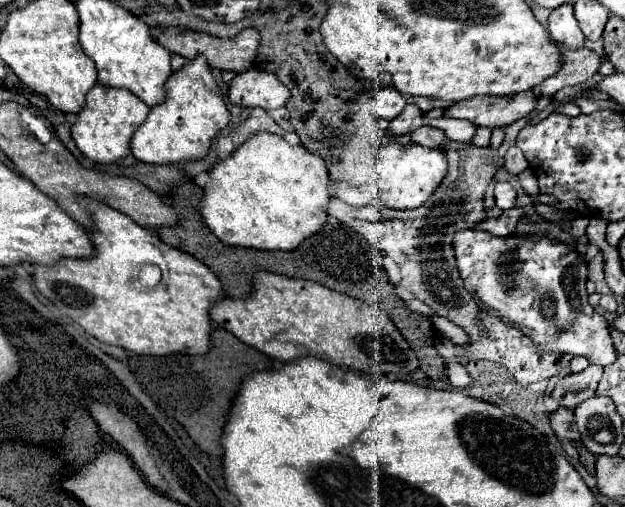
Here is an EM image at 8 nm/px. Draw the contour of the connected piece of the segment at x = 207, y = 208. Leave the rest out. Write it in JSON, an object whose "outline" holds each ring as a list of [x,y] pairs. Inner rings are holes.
{"outline":[[[260,132],[246,140],[230,158],[222,160],[210,170],[210,182],[204,188],[204,198],[200,214],[210,230],[226,244],[254,248],[254,250],[296,250],[306,238],[316,234],[328,214],[326,206],[330,202],[330,178],[326,164],[320,156],[308,152],[302,146],[290,146],[282,136]]]}

